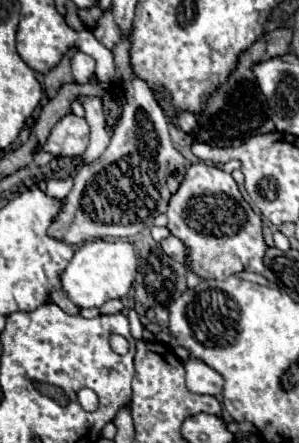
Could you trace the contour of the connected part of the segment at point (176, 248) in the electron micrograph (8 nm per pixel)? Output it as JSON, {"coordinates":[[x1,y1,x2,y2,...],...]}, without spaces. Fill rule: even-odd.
{"coordinates":[[168,236,168,238,162,240,160,244,162,244,162,250,164,250,170,258,174,258,174,260,178,260,178,262,186,262,188,246,186,246,180,238,176,238,176,236]]}

